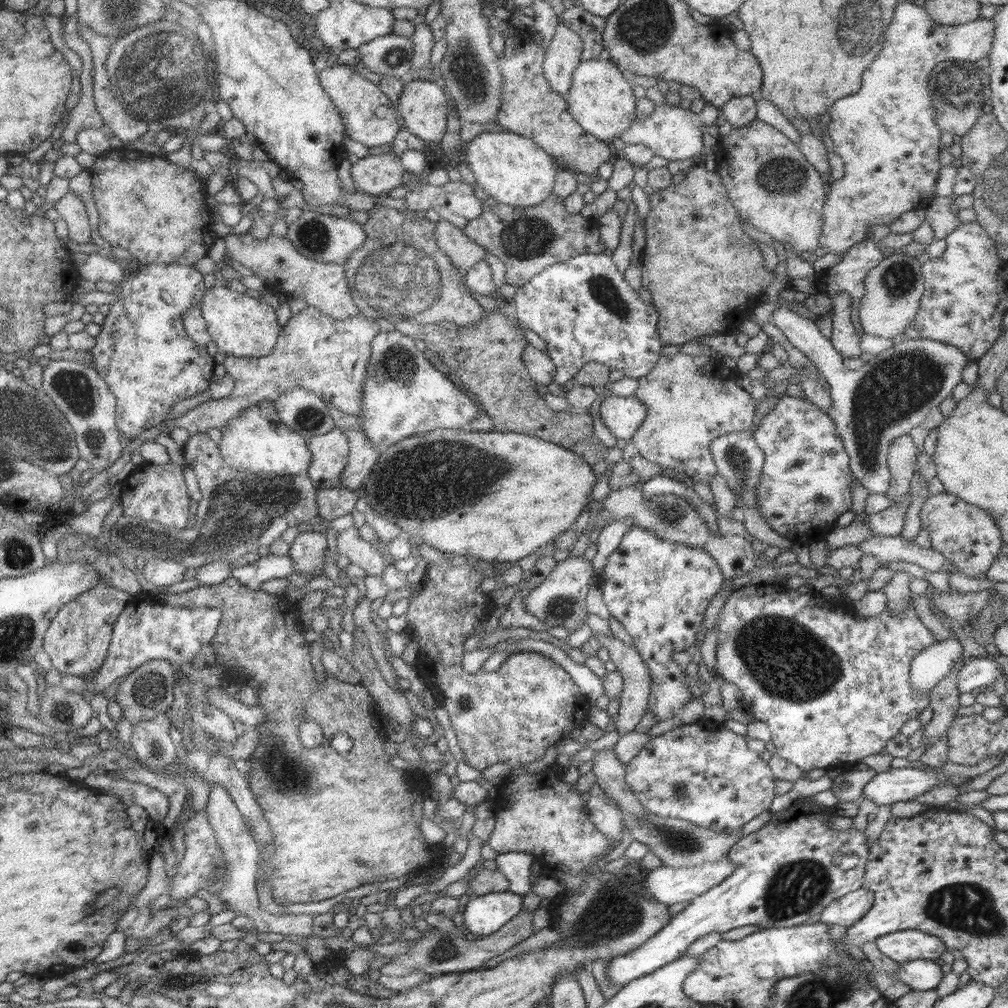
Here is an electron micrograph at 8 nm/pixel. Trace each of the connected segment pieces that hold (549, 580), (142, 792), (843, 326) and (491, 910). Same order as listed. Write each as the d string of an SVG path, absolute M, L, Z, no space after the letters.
M568 556L557 562L547 578L527 593L524 610L539 619L546 628L561 626L571 634L584 624L588 614L585 597L594 579L590 561L585 561L581 556Z
M89 773L81 783L101 793L116 796L127 807L133 804L140 806L145 809L149 819L153 822L161 823L167 816L169 806L167 797L146 784L129 782L125 779L114 780L107 773L101 775Z
M835 292L832 303L832 334L829 336L833 349L844 358L862 357L859 350L859 334L849 318L850 298L846 292Z
M507 890L470 897L461 914L465 928L481 937L493 934L522 909L521 897Z

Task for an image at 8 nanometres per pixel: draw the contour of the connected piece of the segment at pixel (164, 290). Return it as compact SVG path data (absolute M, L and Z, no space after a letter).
M151 263L131 266L116 285L117 291L112 292L115 299L112 304L108 304L109 312L104 316L99 334L94 338L95 345L87 354L93 363L92 368L115 396L116 429L125 438L132 440L143 430L164 422L173 404L205 391L218 358L209 356L205 347L192 342L181 322L190 306L200 302L206 289L203 287L203 275L194 265Z

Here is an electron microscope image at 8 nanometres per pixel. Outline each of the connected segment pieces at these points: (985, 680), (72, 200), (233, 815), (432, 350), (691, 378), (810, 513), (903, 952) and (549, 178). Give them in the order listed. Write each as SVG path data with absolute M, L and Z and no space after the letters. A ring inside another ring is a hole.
M989 656L965 657L956 672L956 687L964 700L967 700L973 688L990 686L999 675L1003 675L1002 670Z
M68 188L66 193L53 204L59 220L65 221L68 238L78 244L90 243L89 222L81 197Z
M218 784L211 786L208 798L209 800L204 807L205 813L207 813L207 821L209 821L211 831L213 831L214 840L222 852L222 858L225 860L224 883L218 893L215 894L217 898L223 904L226 904L229 910L241 914L239 915L240 919L252 922L253 929L258 932L272 932L279 937L288 934L293 934L293 936L299 936L299 938L303 939L311 937L313 935L313 930L311 929L312 915L305 913L271 915L259 908L256 893L258 846L245 822L243 822L241 814L237 811L233 801L231 801L228 792L223 790L222 786Z
M509 306L506 309L506 315L507 317L503 317L501 313L495 313L495 311L491 313L484 311L483 319L475 323L475 325L457 327L453 323L447 323L447 321L442 321L435 325L419 325L411 320L398 318L394 320L394 326L397 332L409 336L413 341L423 341L426 346L427 361L431 360L431 364L435 364L435 368L439 368L439 372L446 372L446 375L458 385L459 389L473 398L479 406L479 410L492 421L492 430L536 436L541 440L574 452L589 465L599 462L604 458L608 448L593 435L593 427L591 427L593 420L585 413L553 411L545 405L543 397L537 393L535 382L529 378L526 368L521 363L521 352L527 345L521 332L524 326L517 321L516 316L513 315L512 308ZM460 350L466 350L466 359L463 362L456 362L454 356Z
M681 352L671 356L660 356L659 361L645 376L637 379L638 385L633 396L644 406L646 415L637 427L630 441L639 456L659 467L672 468L683 472L695 482L711 484L717 474L715 463L709 452L714 438L729 432L743 432L752 424L755 407L751 396L737 385L739 371L721 357L710 360L707 356L687 356Z
M783 395L778 399L777 404L772 406L766 416L762 417L757 428L752 431L753 440L764 458L760 470L761 476L754 488L756 510L773 532L792 543L808 545L810 542L825 540L826 534L835 526L837 517L846 510L850 510L851 489L849 486L857 484L857 481L851 475L847 453L844 451L832 420L828 418L825 411L805 398L799 400L799 398ZM782 428L791 432L786 438L779 437Z
M898 930L878 936L874 941L879 953L898 963L910 960L934 960L945 950L939 938L918 930Z
M483 131L465 143L463 162L474 174L476 184L501 204L513 207L537 206L551 193L560 165L531 139L513 132Z

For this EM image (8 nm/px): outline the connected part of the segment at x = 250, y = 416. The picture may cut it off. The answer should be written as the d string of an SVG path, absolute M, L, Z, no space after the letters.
M263 400L251 408L245 408L231 420L226 420L219 429L218 451L225 465L233 470L295 476L309 468L311 459L306 447L307 439L279 420L271 400Z

